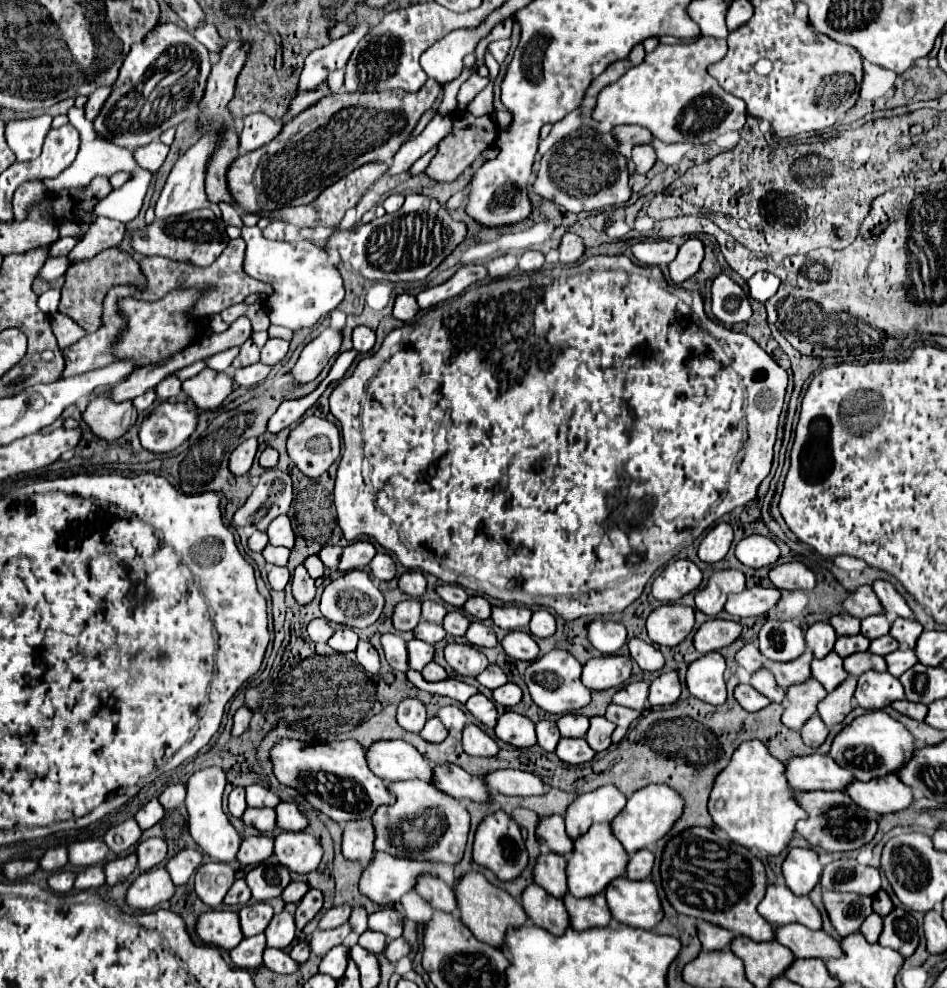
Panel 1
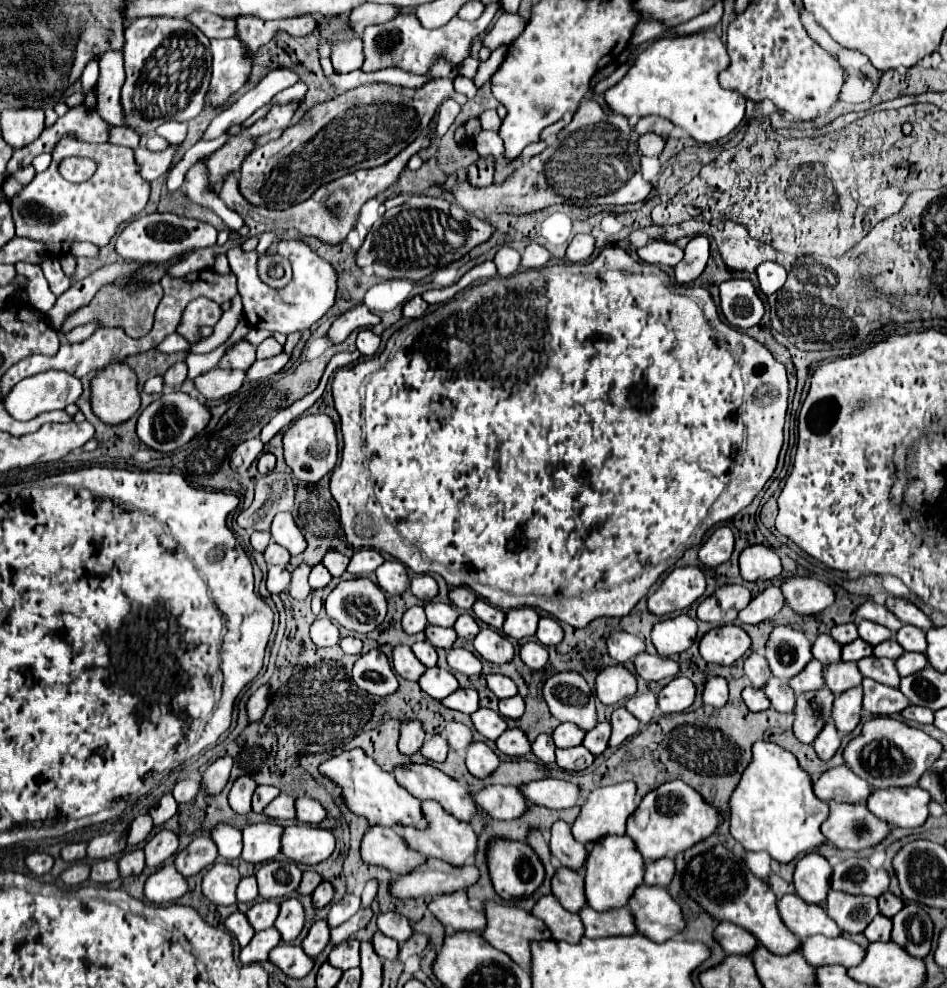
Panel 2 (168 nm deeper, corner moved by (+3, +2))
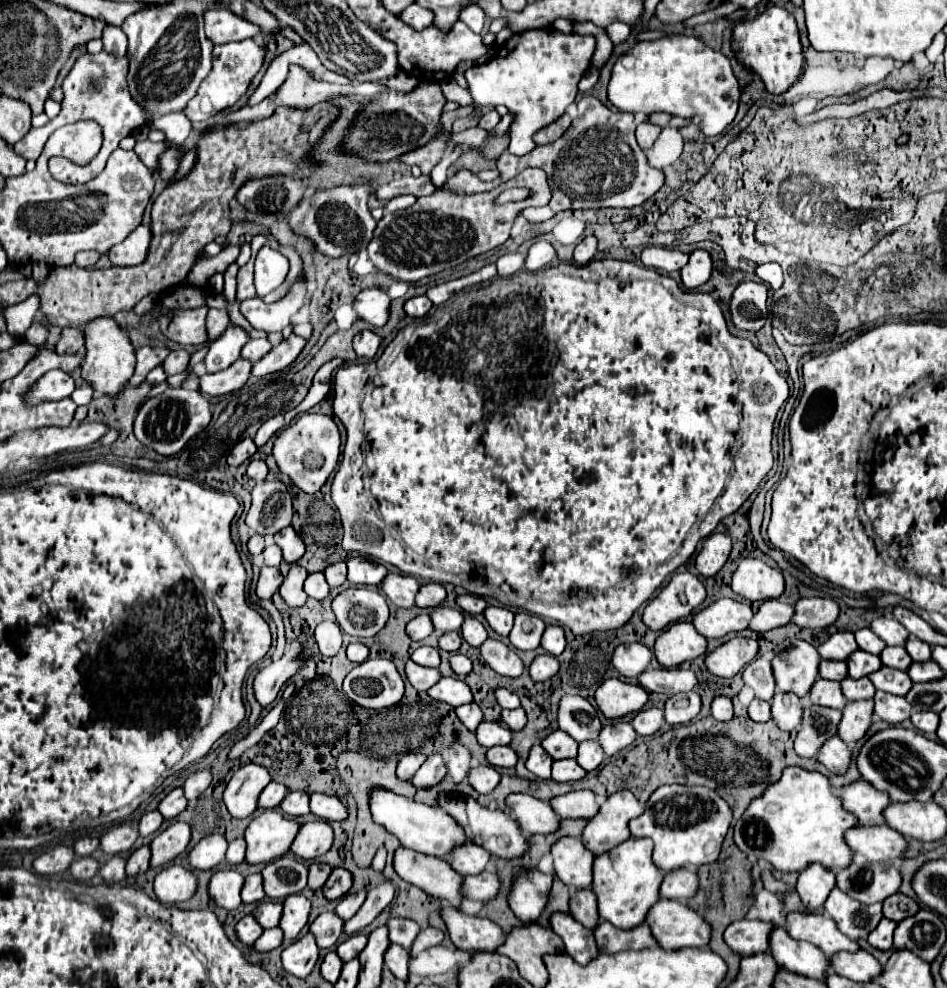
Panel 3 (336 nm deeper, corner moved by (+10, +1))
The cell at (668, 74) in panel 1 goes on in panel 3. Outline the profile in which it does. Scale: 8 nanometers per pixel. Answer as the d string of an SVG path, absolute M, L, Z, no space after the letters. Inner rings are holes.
M682 33L662 37L656 41L636 43L632 49L628 49L624 55L618 57L618 61L612 69L610 85L608 85L608 99L620 111L646 113L646 115L656 113L656 111L664 111L664 113L678 115L678 117L700 119L700 129L708 137L722 133L734 121L736 109L738 109L738 97L740 97L740 85L732 73L728 57L710 49L698 37L682 35Z

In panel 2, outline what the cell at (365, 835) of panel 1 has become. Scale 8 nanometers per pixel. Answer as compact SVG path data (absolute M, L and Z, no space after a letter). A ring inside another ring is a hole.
M369 826L361 838L359 852L365 862L381 866L391 874L405 874L425 860L423 854L409 850L401 836L387 826Z

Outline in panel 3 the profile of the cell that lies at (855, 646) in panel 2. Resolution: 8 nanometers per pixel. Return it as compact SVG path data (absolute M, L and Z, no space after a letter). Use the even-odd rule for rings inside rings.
M856 651L856 653L852 653L850 659L848 659L848 671L850 671L850 677L852 677L852 679L866 677L866 675L878 671L880 667L882 667L880 657L868 655L866 651Z

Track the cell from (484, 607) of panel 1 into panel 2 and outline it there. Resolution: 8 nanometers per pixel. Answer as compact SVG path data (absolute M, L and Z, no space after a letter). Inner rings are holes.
M481 598L475 600L473 614L475 614L479 620L483 620L485 624L489 624L489 626L493 626L493 628L497 628L497 630L501 630L503 620L505 620L505 612L503 612L503 610L499 610L499 608L483 602Z

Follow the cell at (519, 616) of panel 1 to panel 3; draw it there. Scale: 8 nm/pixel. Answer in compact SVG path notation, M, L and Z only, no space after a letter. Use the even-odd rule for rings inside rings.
M518 611L516 621L514 621L514 629L510 633L510 641L520 651L532 651L532 649L540 647L540 639L542 639L544 629L546 629L546 625L540 617L530 615L526 611Z

